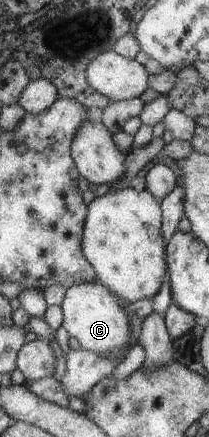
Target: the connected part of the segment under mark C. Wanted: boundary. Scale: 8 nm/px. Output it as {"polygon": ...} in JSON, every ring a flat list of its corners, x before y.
{"polygon":[[98,280,69,286,59,304,63,316,61,325,69,337,76,338,82,349,99,355,120,353,124,358,133,345,129,337,127,314,116,300,118,297]]}

